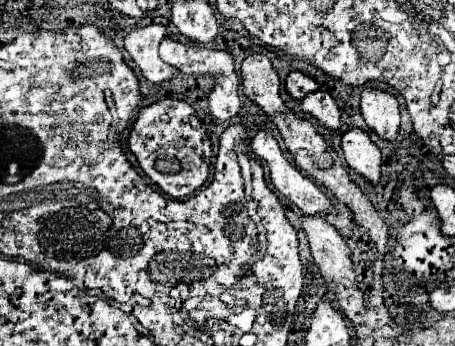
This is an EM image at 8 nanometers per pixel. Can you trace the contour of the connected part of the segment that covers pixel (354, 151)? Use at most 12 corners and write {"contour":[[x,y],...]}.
{"contour":[[361,128],[341,138],[347,166],[377,184],[381,150]]}

